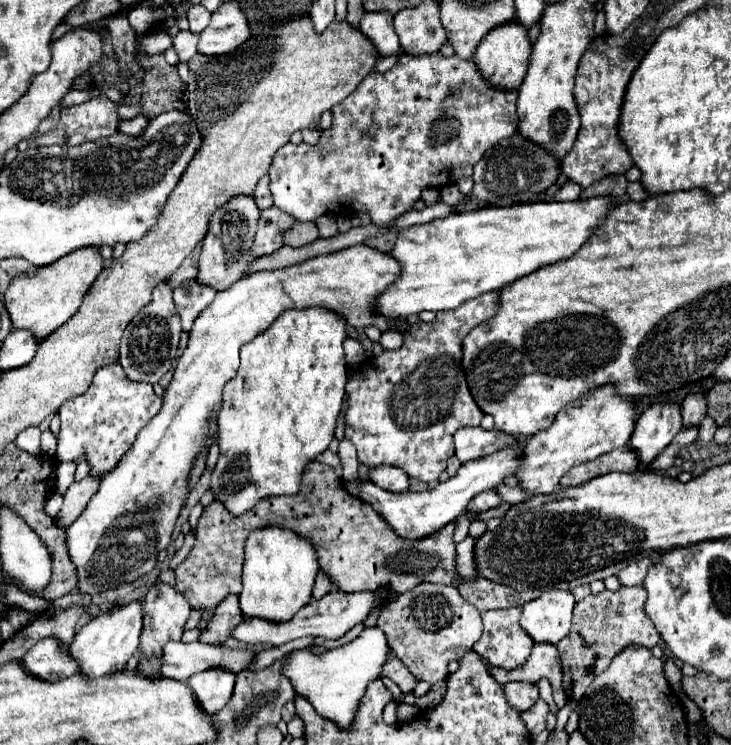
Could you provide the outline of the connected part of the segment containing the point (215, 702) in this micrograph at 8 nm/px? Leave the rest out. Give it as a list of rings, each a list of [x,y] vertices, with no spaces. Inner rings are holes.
[[[212,668],[192,674],[188,678],[188,686],[192,688],[196,702],[200,702],[200,708],[208,714],[216,714],[230,702],[234,680],[234,674],[220,668]]]

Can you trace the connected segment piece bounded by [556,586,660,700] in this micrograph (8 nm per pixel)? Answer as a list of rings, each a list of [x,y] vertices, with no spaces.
[[[622,586],[618,592],[604,590],[602,594],[586,596],[574,608],[572,628],[564,640],[560,640],[558,652],[564,670],[562,688],[570,700],[580,700],[584,690],[592,680],[608,668],[614,656],[618,656],[628,646],[646,646],[654,648],[660,642],[660,632],[654,628],[650,618],[644,612],[646,590],[642,586]]]

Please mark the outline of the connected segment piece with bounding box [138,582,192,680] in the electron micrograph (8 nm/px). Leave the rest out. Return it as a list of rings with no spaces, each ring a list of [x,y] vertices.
[[[154,584],[146,598],[144,598],[144,626],[142,626],[142,636],[140,636],[140,668],[138,674],[146,678],[160,678],[160,652],[164,650],[164,644],[170,640],[180,640],[184,632],[184,622],[188,620],[192,608],[188,600],[170,584]]]

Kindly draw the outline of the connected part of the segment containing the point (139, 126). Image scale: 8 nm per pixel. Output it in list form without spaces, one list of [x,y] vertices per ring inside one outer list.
[[[138,115],[132,119],[122,119],[119,122],[119,132],[130,136],[138,136],[142,134],[148,125],[148,118],[144,115]]]

